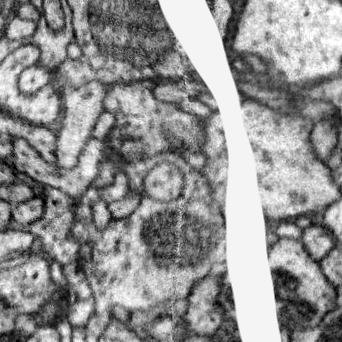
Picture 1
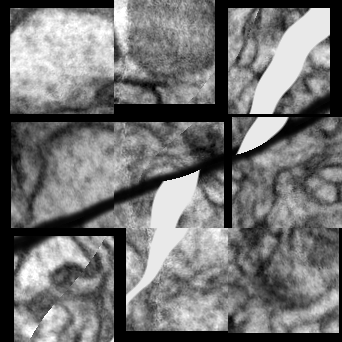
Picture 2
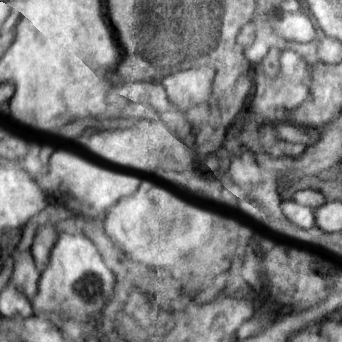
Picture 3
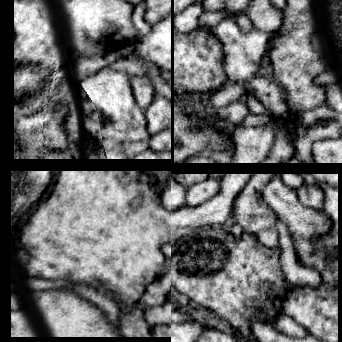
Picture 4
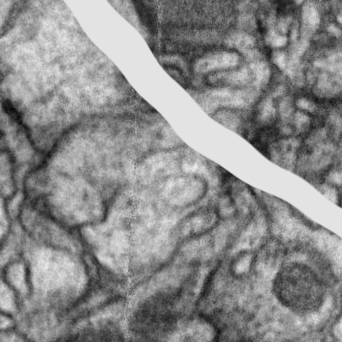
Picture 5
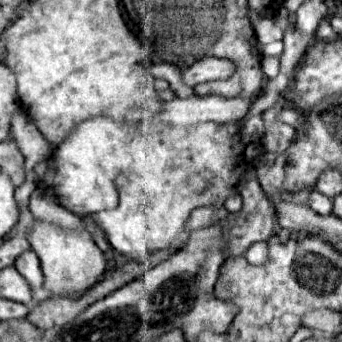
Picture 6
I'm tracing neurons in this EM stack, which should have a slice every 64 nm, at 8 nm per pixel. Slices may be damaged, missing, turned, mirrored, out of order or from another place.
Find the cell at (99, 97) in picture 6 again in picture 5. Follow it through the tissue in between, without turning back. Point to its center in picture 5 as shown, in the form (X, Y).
(60, 61)

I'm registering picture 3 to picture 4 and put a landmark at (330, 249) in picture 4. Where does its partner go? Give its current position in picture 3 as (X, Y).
(209, 252)

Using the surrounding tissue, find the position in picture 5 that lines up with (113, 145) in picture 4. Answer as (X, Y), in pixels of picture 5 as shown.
(48, 325)

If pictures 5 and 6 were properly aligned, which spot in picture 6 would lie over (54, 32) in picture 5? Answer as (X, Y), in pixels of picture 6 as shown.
(63, 23)

